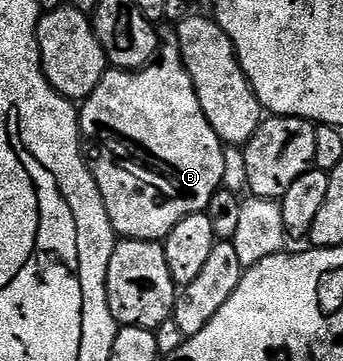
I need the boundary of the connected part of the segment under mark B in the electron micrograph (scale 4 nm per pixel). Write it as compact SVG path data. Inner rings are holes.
M175 40L165 41L155 59L149 62L147 66L142 67L141 70L109 69L108 73L102 76L98 88L94 88L91 96L83 99L78 113L80 116L80 136L83 145L86 147L86 158L90 163L92 179L98 184L98 192L106 204L106 216L110 216L110 224L121 239L137 238L147 242L160 242L168 237L169 232L174 228L174 224L178 224L178 220L186 220L186 216L191 214L205 213L210 200L225 185L224 169L228 166L227 160L224 159L225 143L220 141L220 137L216 135L214 128L210 128L210 124L198 104L194 84L186 72L180 49Z

